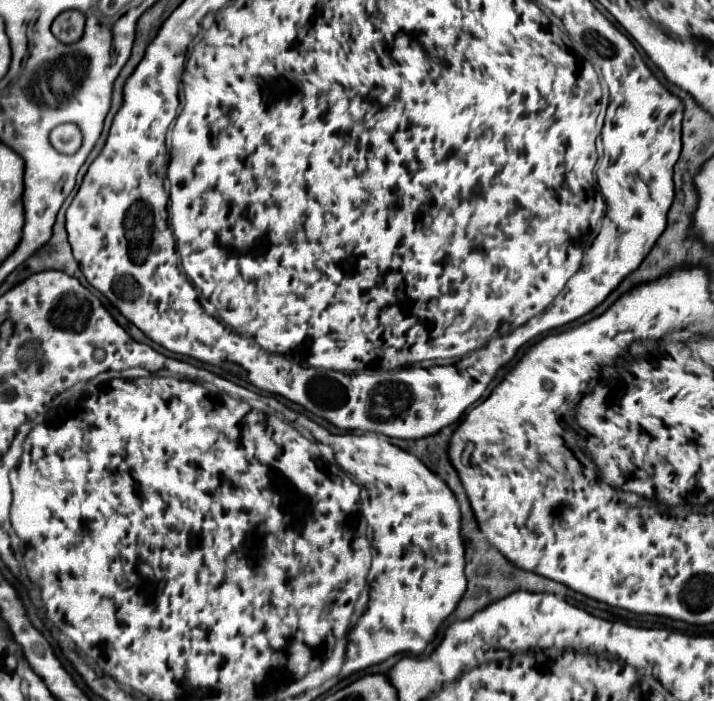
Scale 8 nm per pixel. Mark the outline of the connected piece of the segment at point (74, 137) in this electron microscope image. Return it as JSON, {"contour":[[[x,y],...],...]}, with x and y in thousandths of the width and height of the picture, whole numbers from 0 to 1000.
{"contour":[[[84,177],[70,188],[70,203],[81,217],[104,220],[115,208],[115,188],[106,177]]]}

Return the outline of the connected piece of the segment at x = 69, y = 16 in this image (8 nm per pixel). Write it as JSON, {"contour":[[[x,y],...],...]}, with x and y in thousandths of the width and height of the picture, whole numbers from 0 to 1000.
{"contour":[[[92,14],[78,23],[78,29],[73,34],[73,46],[84,60],[101,63],[101,60],[112,57],[112,51],[118,46],[118,31],[120,31],[120,23],[115,17]]]}

